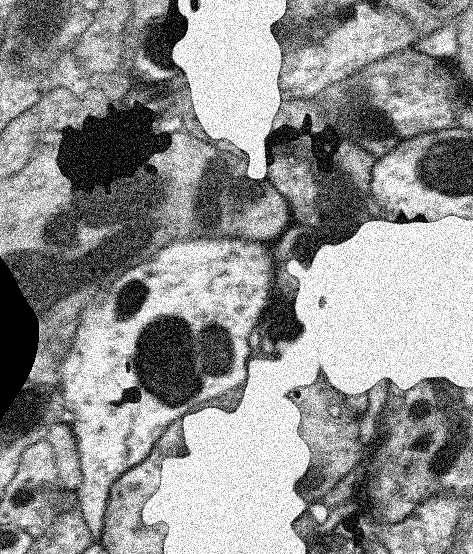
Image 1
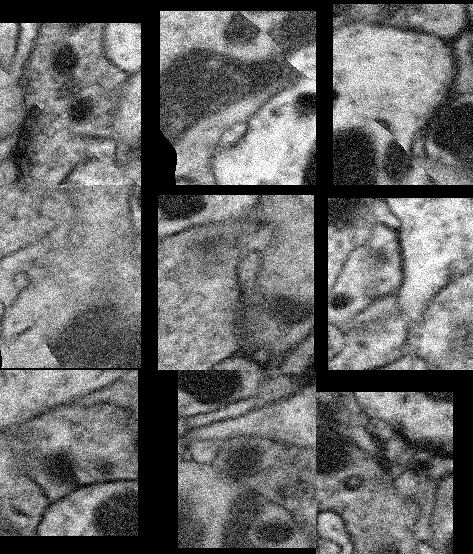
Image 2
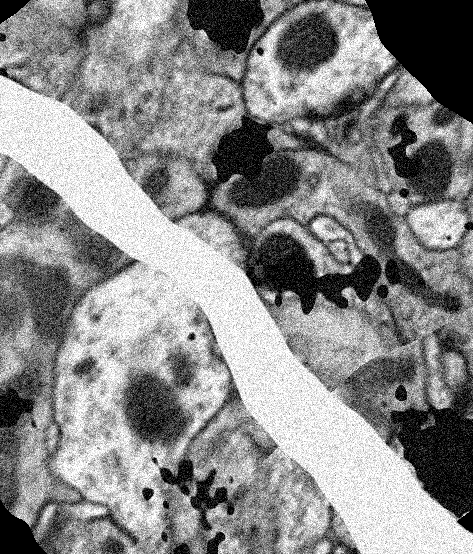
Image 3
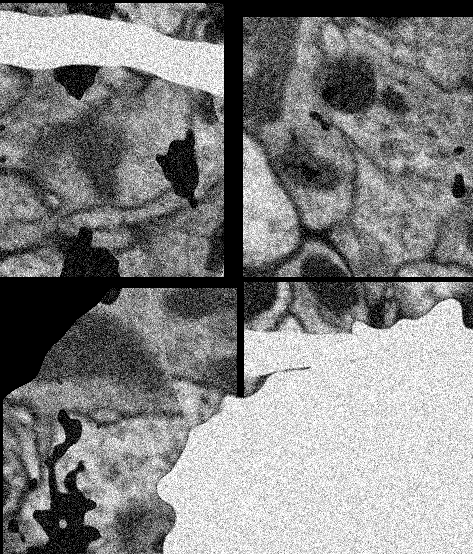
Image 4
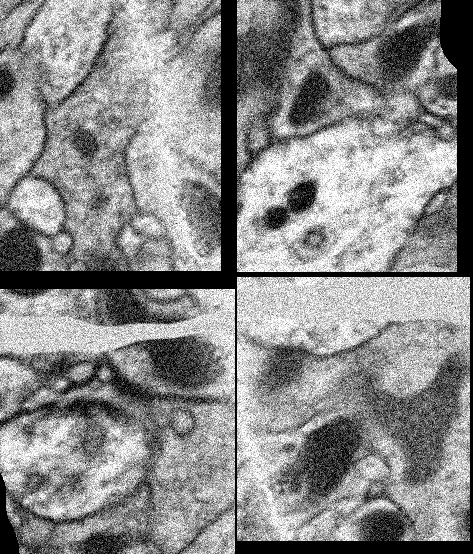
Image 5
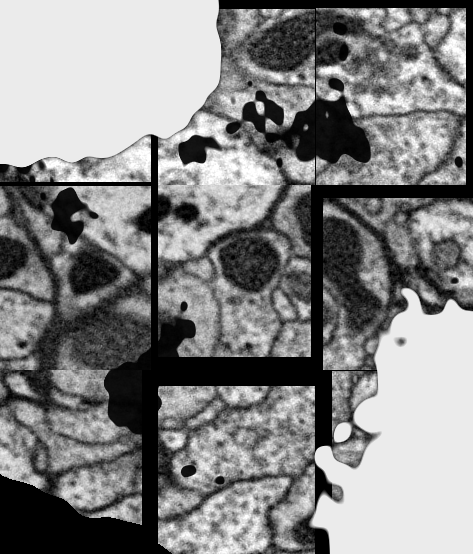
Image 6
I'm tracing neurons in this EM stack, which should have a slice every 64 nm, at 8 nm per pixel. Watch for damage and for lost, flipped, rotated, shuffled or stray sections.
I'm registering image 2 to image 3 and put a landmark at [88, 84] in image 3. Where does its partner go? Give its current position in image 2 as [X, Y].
[285, 417]

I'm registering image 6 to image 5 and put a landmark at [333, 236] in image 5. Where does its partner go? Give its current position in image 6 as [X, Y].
[163, 176]

